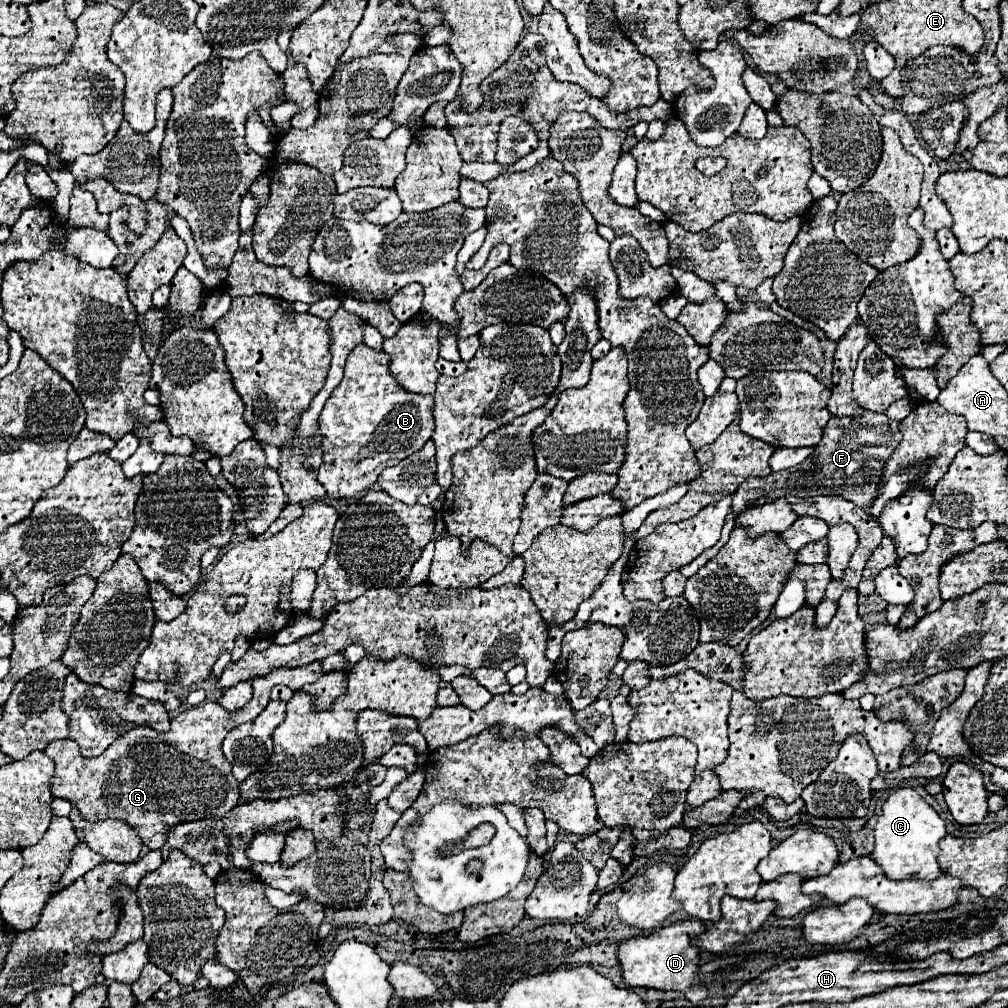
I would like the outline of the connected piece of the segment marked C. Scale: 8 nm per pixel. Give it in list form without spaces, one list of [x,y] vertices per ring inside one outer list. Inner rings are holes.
[[[902,788],[888,796],[882,806],[874,830],[874,850],[870,858],[880,864],[882,872],[890,880],[936,880],[940,876],[938,842],[946,836],[944,820],[936,810],[918,796],[914,788]]]

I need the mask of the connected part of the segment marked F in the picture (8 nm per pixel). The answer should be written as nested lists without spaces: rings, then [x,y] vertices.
[[[864,412],[862,416],[856,416],[856,418],[832,416],[824,428],[824,436],[820,444],[804,462],[780,472],[772,472],[766,478],[744,480],[738,486],[738,490],[732,494],[732,510],[742,512],[744,508],[752,506],[750,504],[752,494],[760,504],[772,502],[778,496],[786,496],[786,494],[792,494],[798,498],[838,494],[858,504],[860,508],[868,508],[868,504],[872,504],[880,488],[880,472],[884,468],[884,460],[888,460],[888,456],[892,454],[892,448],[900,442],[898,426],[900,422],[890,420],[886,414],[874,414],[874,412]]]

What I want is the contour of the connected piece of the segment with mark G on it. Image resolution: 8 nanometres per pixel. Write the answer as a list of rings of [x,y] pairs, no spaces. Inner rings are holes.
[[[320,662],[300,668],[280,668],[268,676],[256,678],[254,696],[236,712],[228,712],[216,702],[206,702],[178,714],[172,720],[170,732],[156,732],[148,726],[128,730],[96,758],[82,758],[78,744],[70,738],[56,740],[44,750],[54,762],[50,792],[52,796],[74,802],[82,818],[88,822],[108,818],[124,820],[136,830],[148,850],[158,850],[164,846],[164,828],[200,818],[222,816],[238,804],[238,780],[232,776],[232,768],[220,750],[224,736],[232,728],[254,720],[266,708],[272,686],[284,684],[296,692],[302,690],[304,684],[316,682],[322,674]]]

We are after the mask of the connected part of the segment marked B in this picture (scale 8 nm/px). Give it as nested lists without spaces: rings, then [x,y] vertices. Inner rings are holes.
[[[358,344],[346,360],[344,366],[344,378],[338,384],[338,388],[332,392],[332,396],[326,400],[324,410],[320,414],[320,432],[322,432],[322,460],[324,464],[320,466],[318,472],[318,482],[326,488],[330,498],[350,498],[356,496],[364,490],[368,490],[380,472],[388,466],[400,464],[404,458],[410,454],[418,452],[424,448],[424,444],[432,438],[434,434],[434,398],[432,396],[416,396],[394,380],[390,372],[390,358],[374,348],[368,348],[366,344]]]

